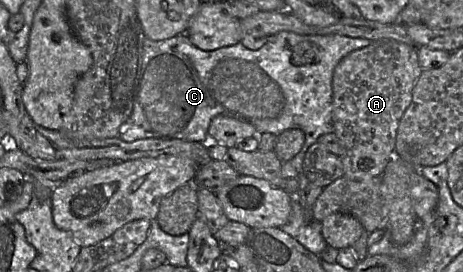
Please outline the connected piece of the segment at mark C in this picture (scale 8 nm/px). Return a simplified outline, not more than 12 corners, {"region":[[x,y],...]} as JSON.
{"region":[[272,36],[212,51],[145,38],[123,141],[209,142],[218,115],[291,164],[334,132],[336,65],[372,41]]}

